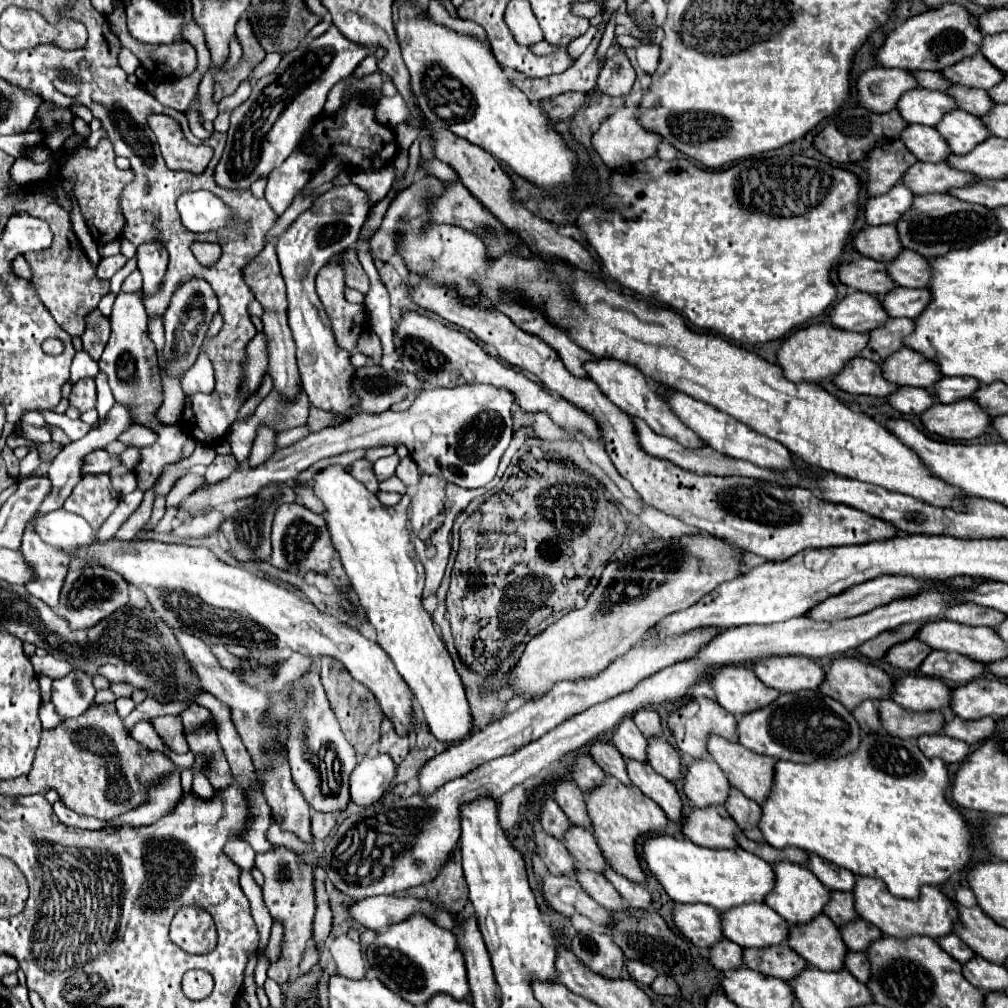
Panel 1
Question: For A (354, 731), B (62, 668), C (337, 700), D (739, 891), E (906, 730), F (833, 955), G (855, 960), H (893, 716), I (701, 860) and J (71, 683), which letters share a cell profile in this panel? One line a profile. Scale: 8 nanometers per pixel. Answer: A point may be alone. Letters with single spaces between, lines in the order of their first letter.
A C
B
D I
E H
F
G
J

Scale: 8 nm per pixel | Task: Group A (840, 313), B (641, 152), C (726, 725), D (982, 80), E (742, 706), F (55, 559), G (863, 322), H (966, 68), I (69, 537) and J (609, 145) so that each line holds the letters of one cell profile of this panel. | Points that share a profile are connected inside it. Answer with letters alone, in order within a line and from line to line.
A G
B J
C
D H
E
F
I

